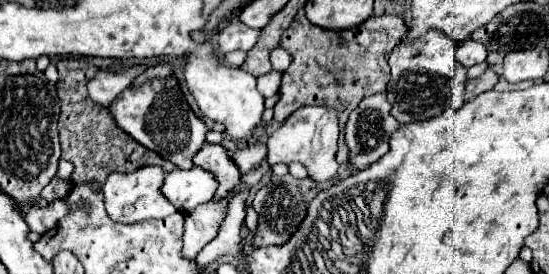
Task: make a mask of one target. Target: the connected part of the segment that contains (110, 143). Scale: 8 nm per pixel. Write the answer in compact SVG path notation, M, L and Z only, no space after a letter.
M65 58L57 62L57 70L59 70L59 80L57 80L57 98L61 104L61 116L59 116L59 138L61 138L61 158L69 160L75 170L71 174L71 180L77 182L85 182L85 180L93 180L93 182L105 182L105 178L111 172L133 172L141 166L147 164L157 164L167 168L167 172L175 170L177 166L171 164L169 160L163 160L159 154L155 154L153 150L137 144L131 140L129 134L125 134L115 120L109 116L107 108L103 108L101 104L95 104L89 94L87 94L87 80L95 76L97 66L89 64L81 58Z

